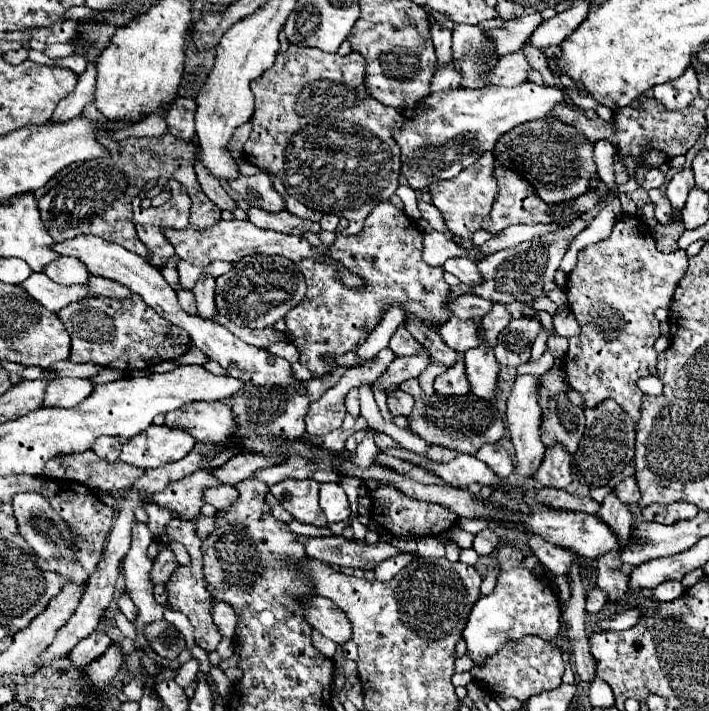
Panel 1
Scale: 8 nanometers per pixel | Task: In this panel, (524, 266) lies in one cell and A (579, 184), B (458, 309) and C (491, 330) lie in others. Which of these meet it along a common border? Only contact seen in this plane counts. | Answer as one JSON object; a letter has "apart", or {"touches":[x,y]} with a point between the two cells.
{"A":"apart","B":{"touches":[481,297]},"C":{"touches":[499,301]}}

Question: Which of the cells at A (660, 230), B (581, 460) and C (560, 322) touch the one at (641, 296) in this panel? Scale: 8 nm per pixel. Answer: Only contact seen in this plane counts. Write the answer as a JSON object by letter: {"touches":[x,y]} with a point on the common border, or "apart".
{"A":{"touches":[656,244]},"B":{"touches":[618,406]},"C":{"touches":[576,322]}}

